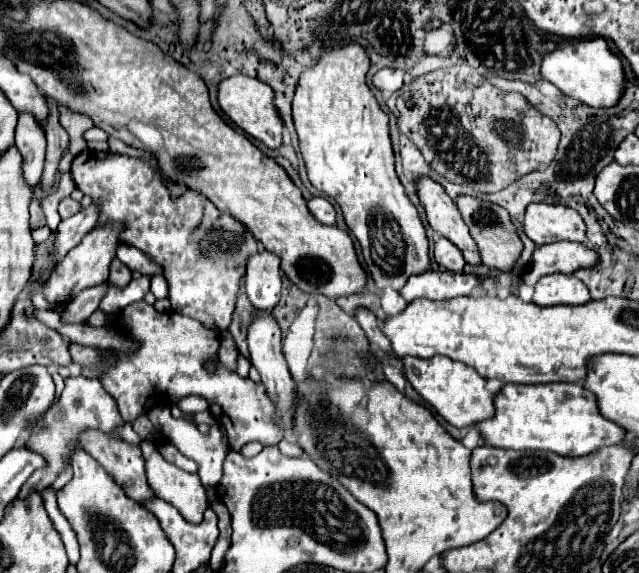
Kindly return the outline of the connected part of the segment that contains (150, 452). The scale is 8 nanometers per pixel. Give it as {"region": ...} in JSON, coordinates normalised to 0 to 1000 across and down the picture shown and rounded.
{"region":[[[222,770],[219,773],[219,784],[222,784],[222,794],[225,794],[225,805],[228,805],[228,836],[232,836],[232,846],[235,853],[241,857],[244,867],[263,874],[266,881],[272,881],[279,888],[279,895],[294,909],[294,913],[313,913],[316,902],[319,902],[319,892],[322,892],[322,860],[319,860],[319,846],[313,843],[313,832],[304,829],[304,825],[291,825],[279,815],[272,815],[269,808],[263,808],[250,787],[241,780],[241,773],[235,770]]]}

